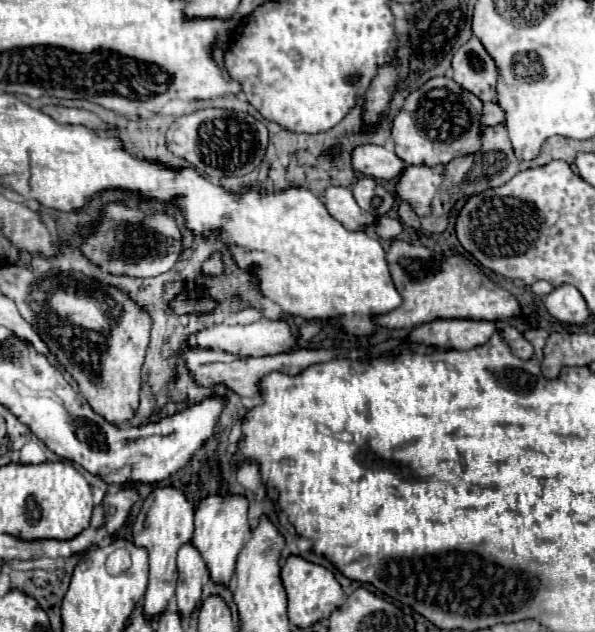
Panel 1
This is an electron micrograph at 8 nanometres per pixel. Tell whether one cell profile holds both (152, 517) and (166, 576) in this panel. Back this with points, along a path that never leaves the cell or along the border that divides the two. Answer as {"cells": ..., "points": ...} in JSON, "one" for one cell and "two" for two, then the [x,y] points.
{"cells":"one","points":[[164,528],[171,564]]}

